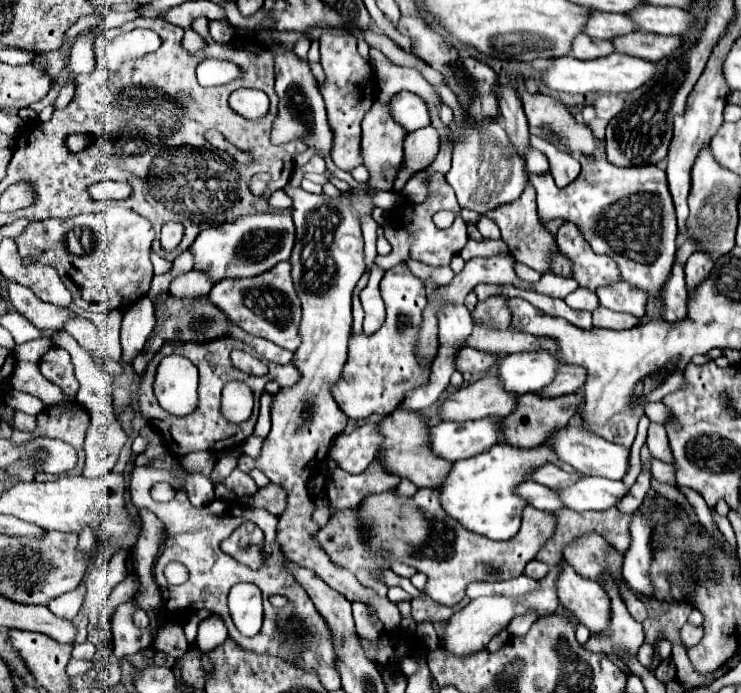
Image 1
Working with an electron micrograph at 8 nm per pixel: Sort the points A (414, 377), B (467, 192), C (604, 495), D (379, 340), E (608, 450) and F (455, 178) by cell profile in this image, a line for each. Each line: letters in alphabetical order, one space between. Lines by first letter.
A D
B F
C
E

